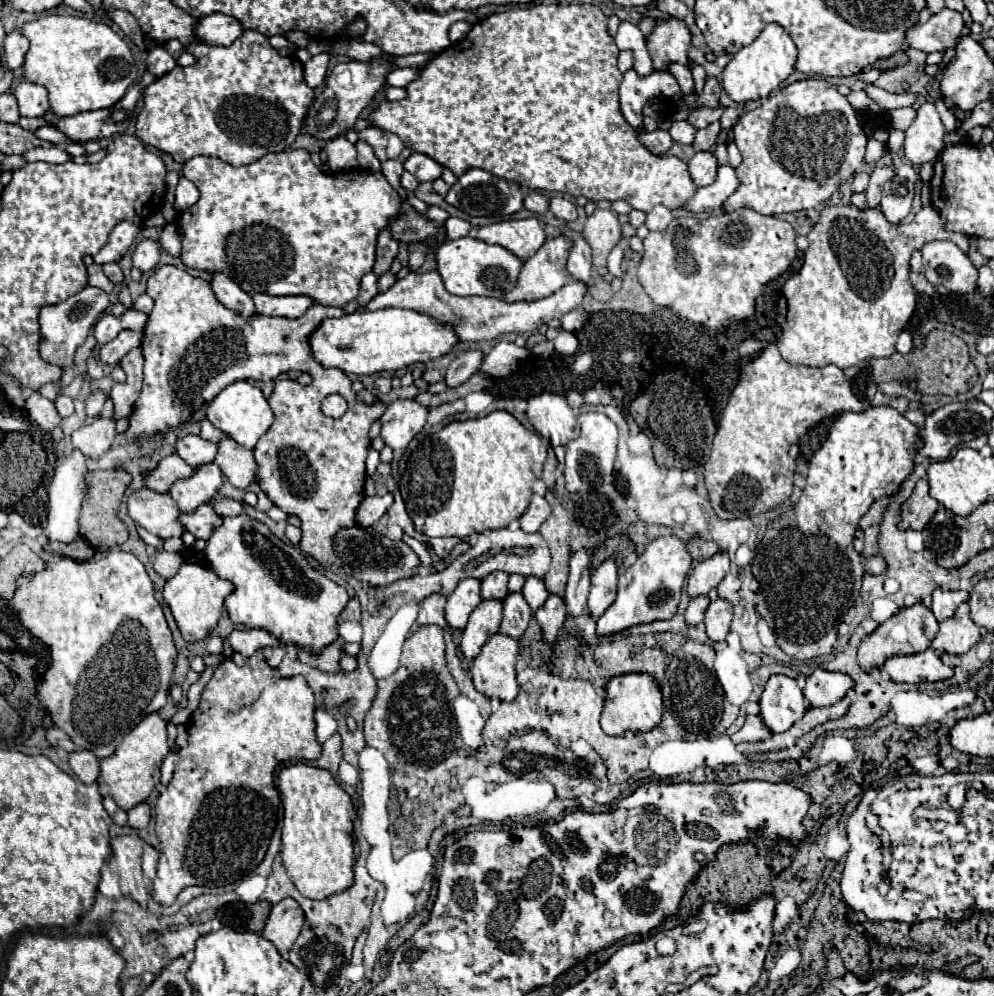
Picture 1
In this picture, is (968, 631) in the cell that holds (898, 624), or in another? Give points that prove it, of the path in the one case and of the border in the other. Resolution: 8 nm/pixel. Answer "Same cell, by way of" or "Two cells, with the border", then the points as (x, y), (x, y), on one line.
Two cells, with the border (930, 648), (933, 639), (937, 636), (939, 630), (939, 622)

